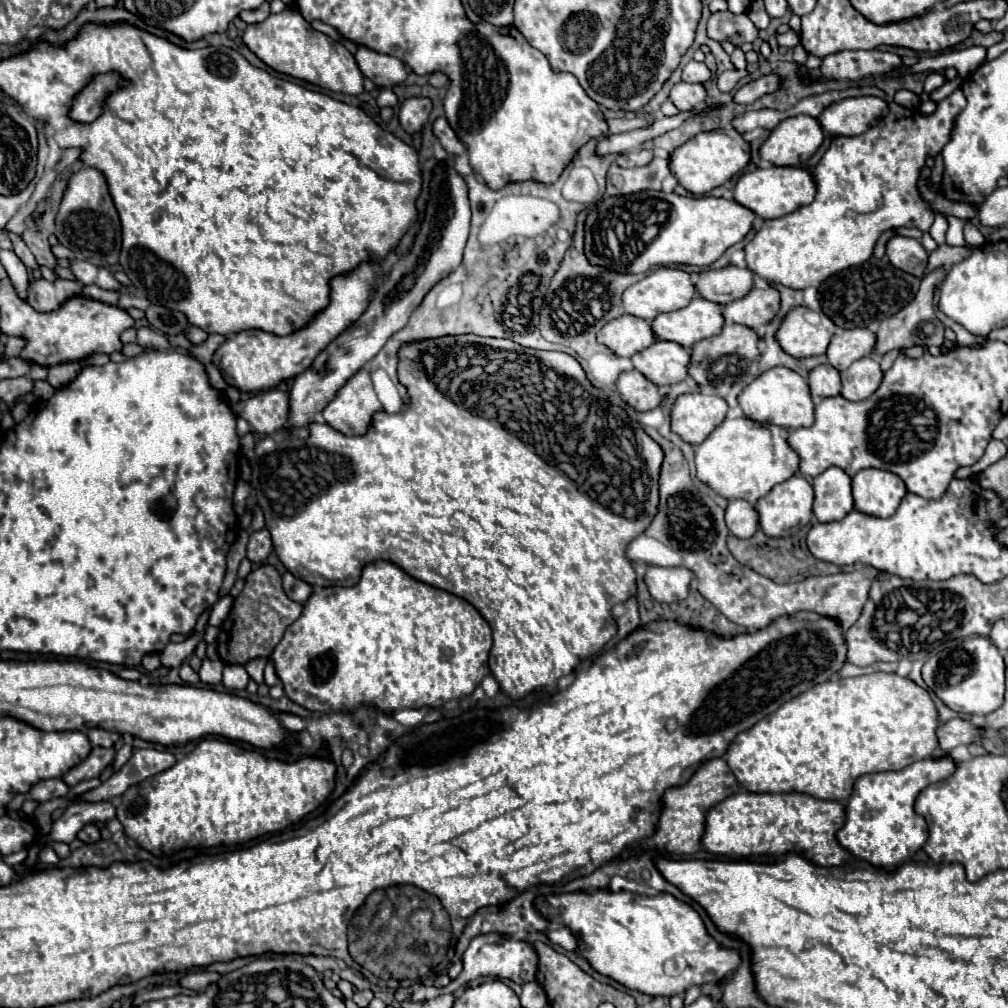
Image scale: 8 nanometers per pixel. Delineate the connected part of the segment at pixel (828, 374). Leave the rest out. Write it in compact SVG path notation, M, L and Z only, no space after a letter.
M819 365L809 373L809 393L813 399L835 397L839 395L839 371L831 369L831 365Z

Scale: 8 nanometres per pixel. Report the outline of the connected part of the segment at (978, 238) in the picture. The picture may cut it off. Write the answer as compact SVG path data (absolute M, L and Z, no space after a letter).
M971 223L965 225L963 233L965 233L965 241L967 241L971 247L981 247L981 245L985 243L985 237L983 237L983 235L977 231L977 227L973 227Z

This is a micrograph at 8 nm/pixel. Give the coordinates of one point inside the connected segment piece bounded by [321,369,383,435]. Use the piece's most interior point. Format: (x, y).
(351, 410)

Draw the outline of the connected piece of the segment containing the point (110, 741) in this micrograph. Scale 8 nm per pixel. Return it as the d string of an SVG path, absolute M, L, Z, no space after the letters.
M91 729L91 731L87 733L87 737L89 737L89 741L91 741L93 745L99 745L99 747L113 747L115 741L119 739L117 733L105 731L105 729Z

